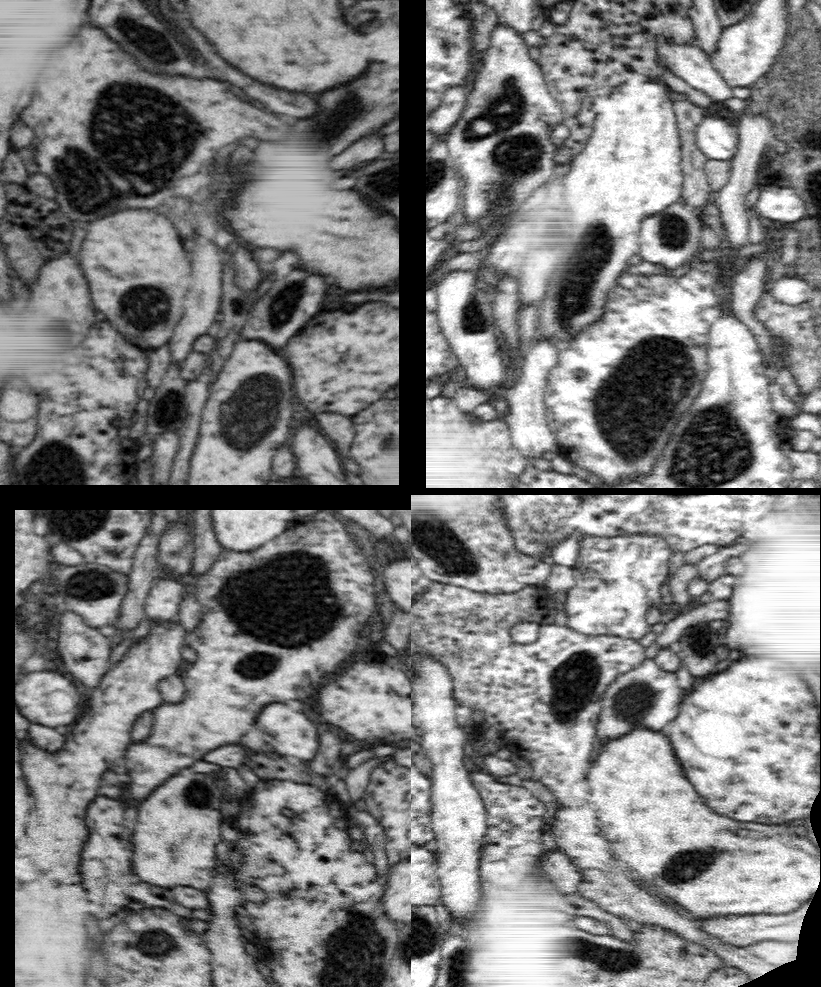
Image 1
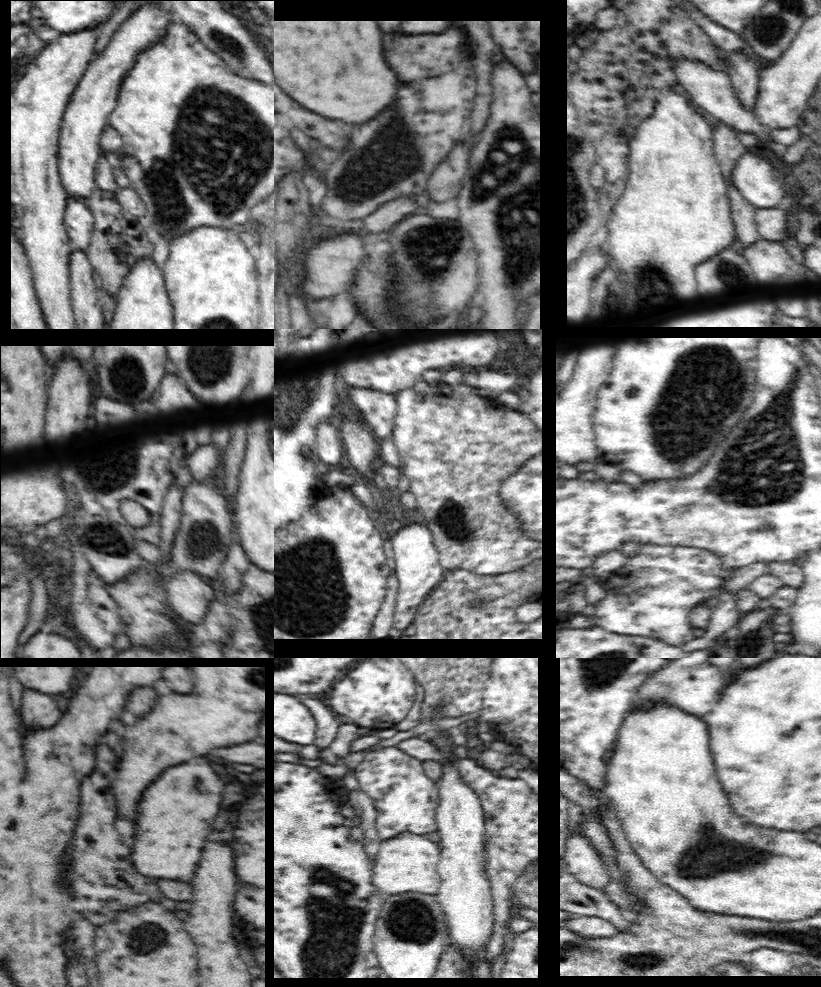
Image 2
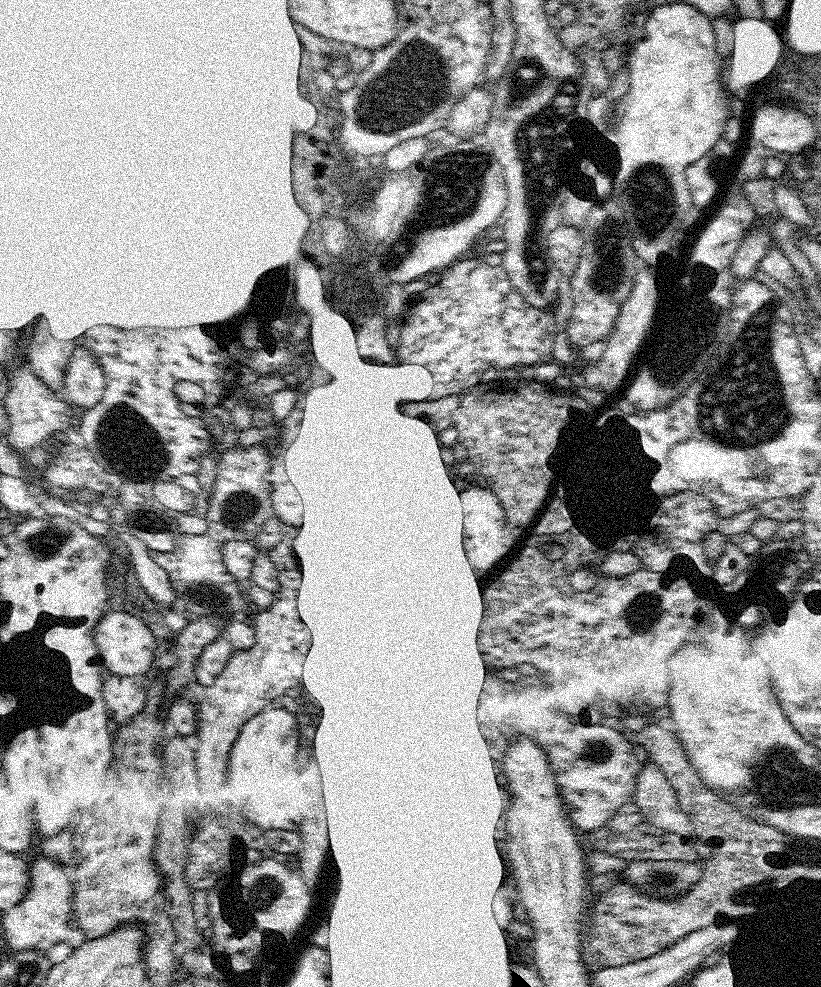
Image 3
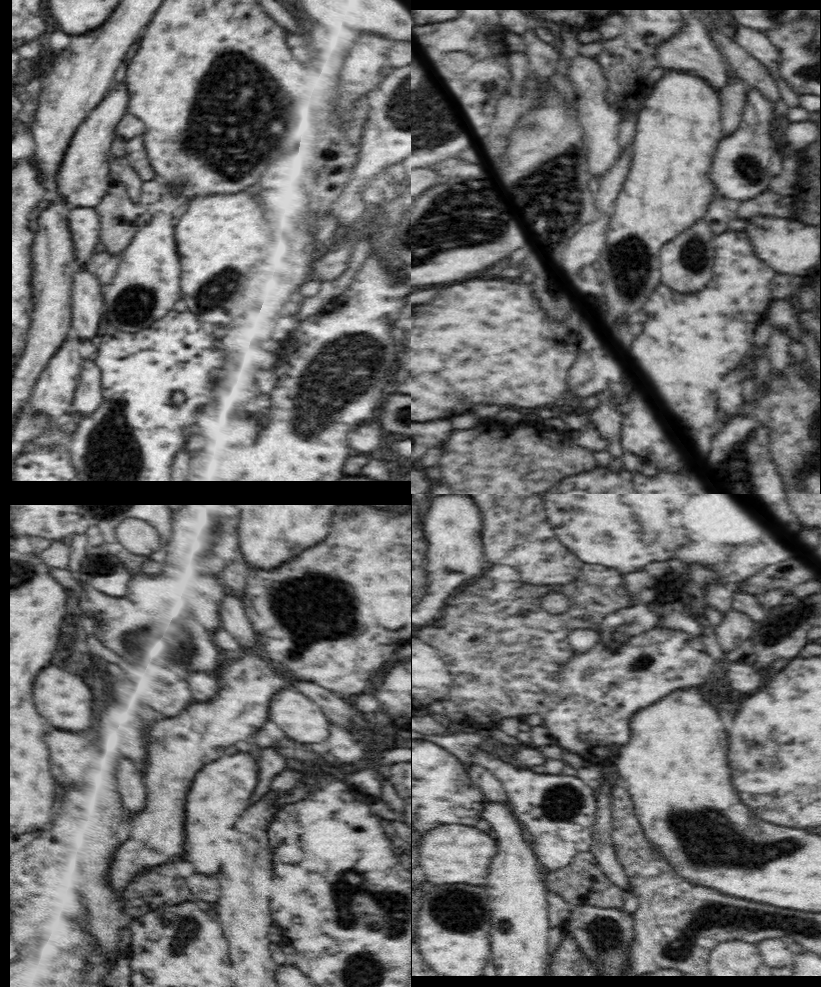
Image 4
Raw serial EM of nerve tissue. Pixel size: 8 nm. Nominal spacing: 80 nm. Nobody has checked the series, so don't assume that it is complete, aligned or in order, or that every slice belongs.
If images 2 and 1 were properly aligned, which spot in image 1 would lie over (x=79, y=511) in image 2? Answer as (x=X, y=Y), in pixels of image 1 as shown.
(x=61, y=566)

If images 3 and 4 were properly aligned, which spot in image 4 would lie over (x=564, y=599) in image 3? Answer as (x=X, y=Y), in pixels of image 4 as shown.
(x=557, y=650)

